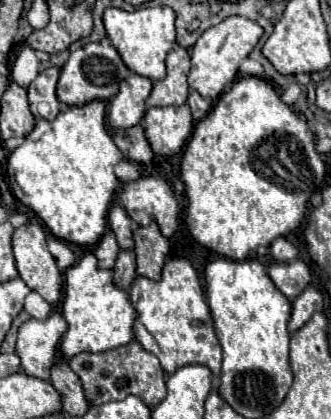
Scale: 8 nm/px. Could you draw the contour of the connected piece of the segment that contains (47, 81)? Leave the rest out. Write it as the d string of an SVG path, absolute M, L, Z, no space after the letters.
M49 67L37 75L37 79L27 87L29 107L35 119L55 119L59 113L59 99L55 95L55 83L59 79L59 69Z

